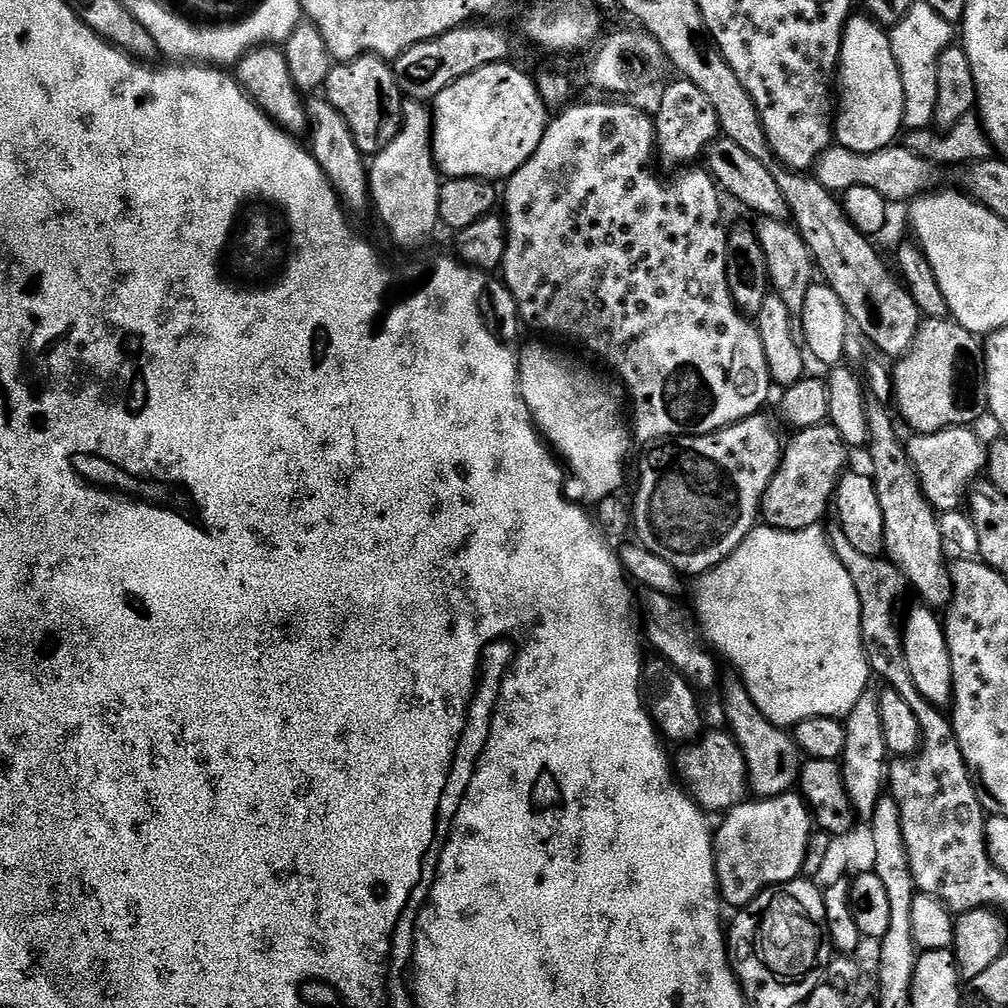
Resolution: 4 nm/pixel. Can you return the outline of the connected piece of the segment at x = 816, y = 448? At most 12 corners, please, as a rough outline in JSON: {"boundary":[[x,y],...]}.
{"boundary":[[832,423],[782,448],[764,495],[769,528],[817,527],[849,445]]}

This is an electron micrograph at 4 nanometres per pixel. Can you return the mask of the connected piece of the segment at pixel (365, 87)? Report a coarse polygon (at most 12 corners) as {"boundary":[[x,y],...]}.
{"boundary":[[385,57],[333,63],[323,91],[361,152],[400,131],[406,100]]}

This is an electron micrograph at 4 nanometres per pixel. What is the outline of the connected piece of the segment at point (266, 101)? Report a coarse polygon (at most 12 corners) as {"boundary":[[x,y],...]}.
{"boundary":[[283,47],[251,48],[234,75],[279,128],[307,133]]}

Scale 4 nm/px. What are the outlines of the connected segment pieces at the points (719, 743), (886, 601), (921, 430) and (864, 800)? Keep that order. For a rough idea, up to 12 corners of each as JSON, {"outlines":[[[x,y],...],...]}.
{"outlines":[[[705,731],[674,768],[692,799],[727,813],[750,796],[731,731]],[[838,526],[832,549],[858,590],[869,667],[920,722],[894,606],[908,590],[891,561],[855,550]],[[925,319],[891,369],[913,433],[972,426],[988,407],[984,345]],[[880,692],[846,718],[844,781],[857,817],[871,818],[890,760]]]}

